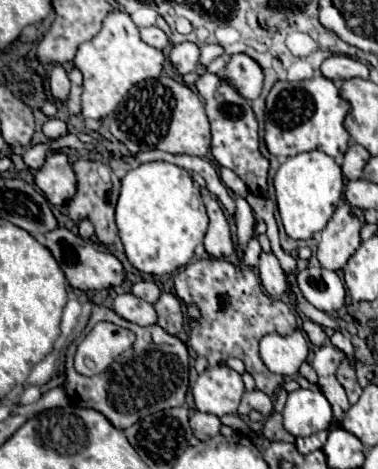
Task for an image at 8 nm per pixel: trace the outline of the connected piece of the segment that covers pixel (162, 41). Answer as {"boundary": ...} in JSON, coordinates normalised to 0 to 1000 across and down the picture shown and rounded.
{"boundary":[[[392,58],[392,62],[376,62],[376,66],[370,66],[370,75],[376,75],[376,83],[381,83],[392,96],[418,100],[418,104],[439,104],[439,100],[450,96],[444,75],[439,75],[429,62],[418,62],[418,58]]]}

